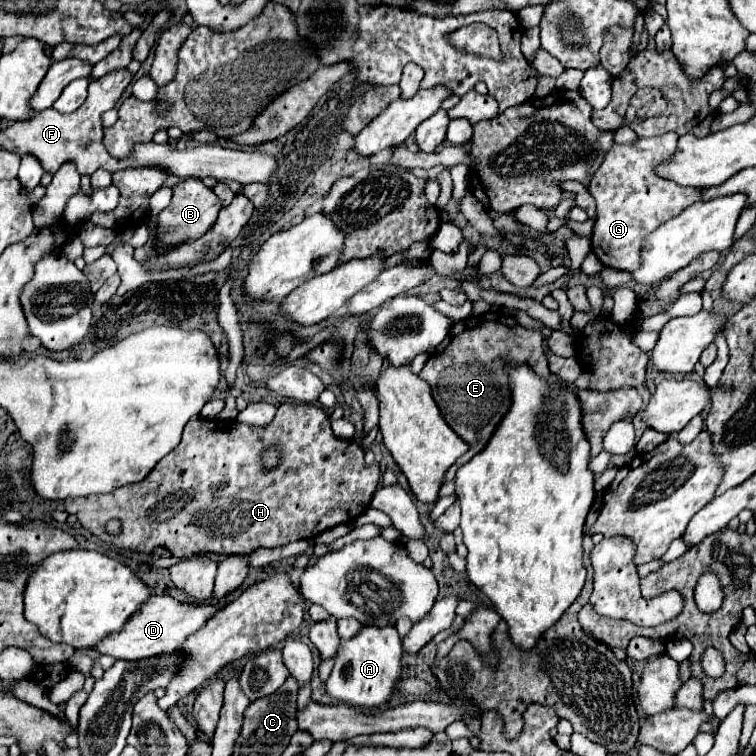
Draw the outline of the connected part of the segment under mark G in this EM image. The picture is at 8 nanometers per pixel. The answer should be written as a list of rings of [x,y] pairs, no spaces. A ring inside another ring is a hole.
[[[666,132],[664,136],[638,138],[638,142],[630,146],[612,144],[606,152],[606,160],[596,170],[588,192],[596,200],[596,222],[592,232],[592,246],[598,248],[594,254],[602,264],[616,270],[636,270],[638,254],[644,234],[656,230],[662,222],[678,216],[686,206],[698,200],[702,190],[682,188],[676,182],[654,176],[654,166],[658,162],[668,162],[676,150],[676,132]],[[612,264],[628,264],[628,266],[612,266]]]

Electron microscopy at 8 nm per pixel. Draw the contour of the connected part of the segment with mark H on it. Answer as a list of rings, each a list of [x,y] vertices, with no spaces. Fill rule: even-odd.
[[[282,404],[274,420],[264,426],[250,426],[238,420],[208,420],[194,416],[188,420],[180,444],[154,466],[154,470],[142,482],[122,486],[110,494],[94,494],[86,498],[66,498],[66,512],[76,514],[80,524],[118,548],[146,552],[162,546],[172,556],[194,554],[250,554],[258,548],[286,546],[296,540],[306,540],[322,534],[338,524],[356,520],[372,502],[372,496],[380,482],[380,464],[366,466],[364,448],[356,440],[336,438],[330,428],[330,420],[322,408],[314,404]],[[278,444],[282,450],[282,462],[274,470],[262,470],[260,452]],[[118,518],[122,522],[122,534],[110,536],[104,526],[108,520]]]

